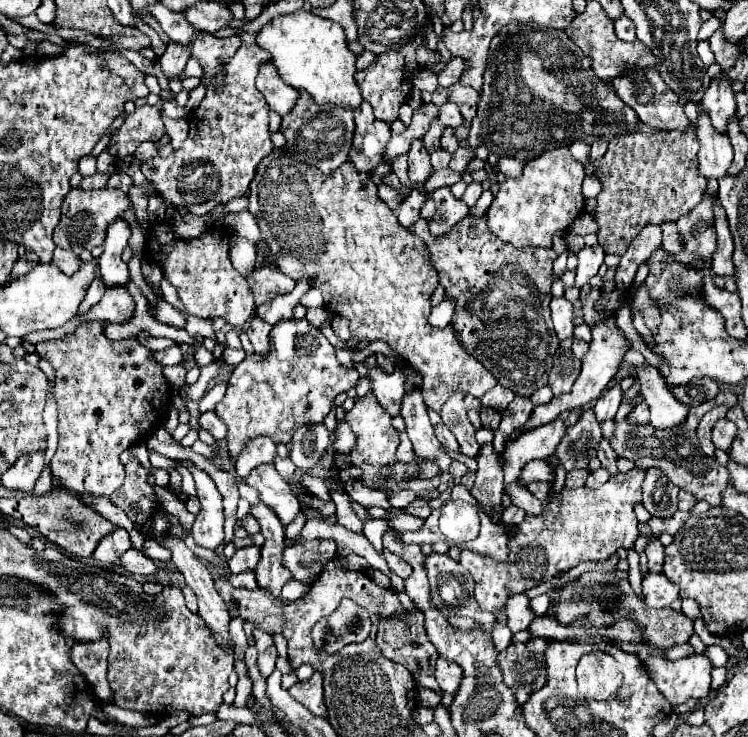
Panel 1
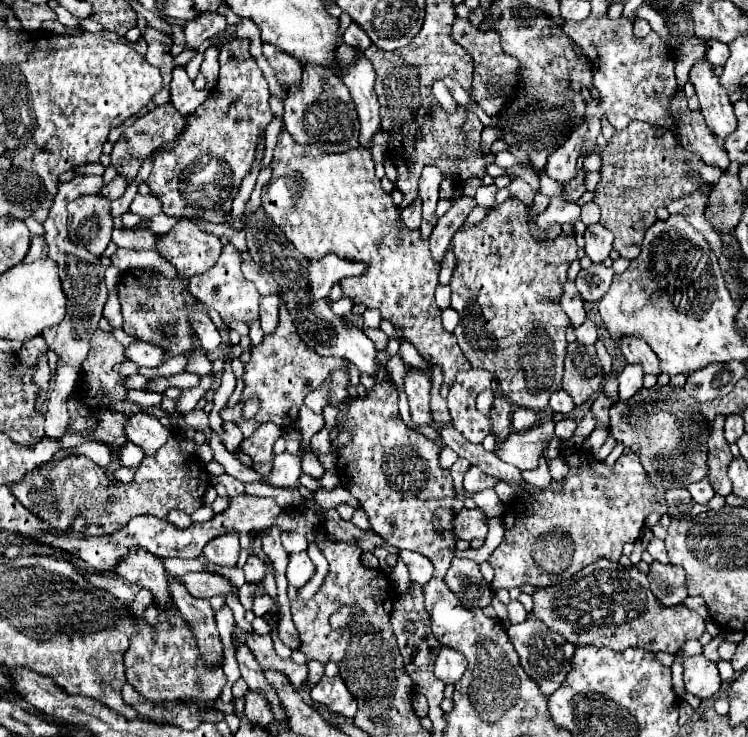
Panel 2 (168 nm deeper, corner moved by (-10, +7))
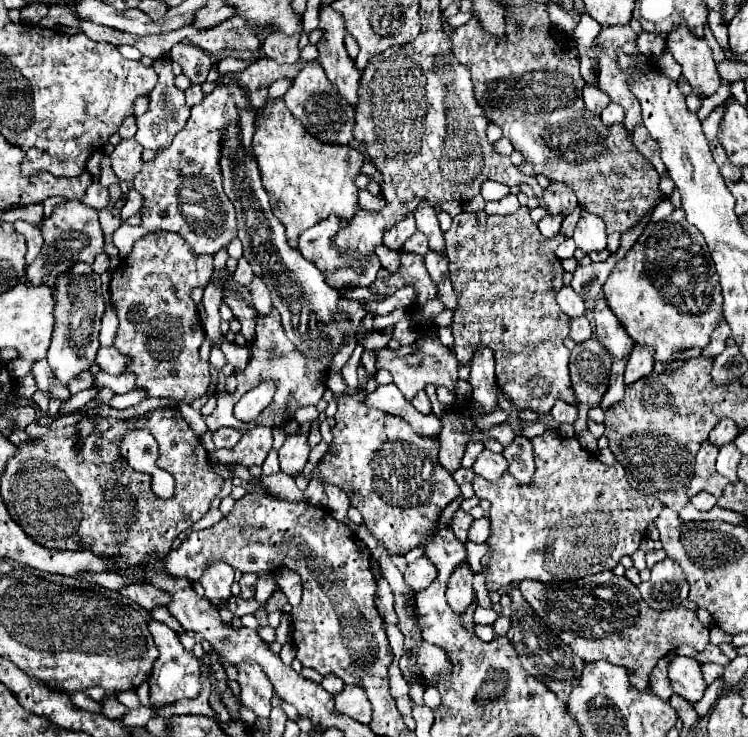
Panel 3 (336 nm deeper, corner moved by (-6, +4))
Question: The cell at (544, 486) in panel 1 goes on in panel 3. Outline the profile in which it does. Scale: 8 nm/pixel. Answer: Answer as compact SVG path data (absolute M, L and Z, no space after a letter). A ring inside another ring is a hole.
M516 434L516 438L504 448L504 458L508 458L508 472L522 484L530 484L536 472L536 462L534 462L534 450L532 450L532 440Z

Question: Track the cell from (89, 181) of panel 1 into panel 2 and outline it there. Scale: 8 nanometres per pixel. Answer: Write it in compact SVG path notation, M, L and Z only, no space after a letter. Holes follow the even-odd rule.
M90 175L90 177L74 177L70 183L64 183L58 187L58 193L54 197L54 203L50 207L48 219L44 221L44 237L48 243L48 259L52 259L58 265L60 271L60 283L64 287L64 295L68 299L68 315L64 315L62 323L44 331L42 337L46 345L58 355L58 369L54 377L54 389L48 395L46 401L46 437L60 439L66 433L66 423L70 419L68 415L68 397L78 389L80 383L80 367L84 363L84 357L90 351L90 337L92 331L98 329L98 321L102 319L102 309L108 299L106 283L104 283L104 267L100 263L100 257L88 253L84 247L76 247L66 229L66 205L74 201L80 195L92 195L98 193L104 185L102 177Z

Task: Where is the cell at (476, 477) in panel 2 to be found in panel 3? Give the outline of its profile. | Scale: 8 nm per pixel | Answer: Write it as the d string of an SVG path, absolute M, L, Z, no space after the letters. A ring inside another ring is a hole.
M554 430L532 438L536 454L536 478L532 484L520 484L512 474L500 476L496 482L488 482L480 476L472 480L474 494L478 498L490 500L490 522L492 532L488 538L488 566L482 568L486 576L486 588L490 592L502 586L516 586L518 582L530 578L538 582L562 582L578 580L588 574L612 570L622 556L634 554L646 534L646 528L662 512L662 502L656 496L644 496L636 492L628 480L622 464L606 466L592 452L584 450L576 438L562 438Z

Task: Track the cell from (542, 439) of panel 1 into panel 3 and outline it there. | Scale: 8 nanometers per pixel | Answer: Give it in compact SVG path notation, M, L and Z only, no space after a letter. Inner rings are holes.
M486 448L474 462L474 472L486 480L492 480L492 482L498 480L506 470L508 470L508 462L506 462L504 454L494 454Z

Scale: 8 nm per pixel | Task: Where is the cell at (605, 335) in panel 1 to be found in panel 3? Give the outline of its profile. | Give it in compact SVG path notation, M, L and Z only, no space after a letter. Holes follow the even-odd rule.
M680 210L644 228L636 244L608 276L604 296L630 338L640 346L650 346L656 362L664 364L678 350L708 346L710 334L724 320L720 284L708 246Z

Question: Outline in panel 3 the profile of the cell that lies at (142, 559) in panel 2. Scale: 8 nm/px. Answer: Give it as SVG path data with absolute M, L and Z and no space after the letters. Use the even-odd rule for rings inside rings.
M150 616L148 620L148 630L156 642L158 648L158 658L154 662L152 668L152 678L150 678L150 702L152 702L152 710L162 708L164 704L170 704L172 700L182 700L182 698L196 698L200 692L200 662L194 658L192 652L184 650L182 642L180 642L180 634L176 630L172 630L170 626L166 626L164 622L158 622Z

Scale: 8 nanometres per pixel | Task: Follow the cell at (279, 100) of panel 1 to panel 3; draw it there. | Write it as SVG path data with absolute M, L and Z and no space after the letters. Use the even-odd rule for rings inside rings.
M270 34L260 50L278 64L294 64L300 58L298 38L280 38L280 34Z

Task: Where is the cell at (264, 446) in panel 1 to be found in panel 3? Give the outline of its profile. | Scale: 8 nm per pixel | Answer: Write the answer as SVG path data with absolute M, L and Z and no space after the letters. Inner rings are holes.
M256 426L248 434L244 434L234 448L222 448L210 452L210 460L212 464L262 466L270 448L272 448L272 430L264 426Z

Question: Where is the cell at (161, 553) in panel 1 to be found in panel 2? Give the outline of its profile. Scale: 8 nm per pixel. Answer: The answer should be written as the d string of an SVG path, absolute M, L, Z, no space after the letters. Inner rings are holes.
M204 555L198 557L199 561L202 561L206 565L209 571L214 571L219 575L222 575L230 580L230 582L237 588L240 588L245 582L245 576L243 570L237 566L234 567L220 567L210 563Z

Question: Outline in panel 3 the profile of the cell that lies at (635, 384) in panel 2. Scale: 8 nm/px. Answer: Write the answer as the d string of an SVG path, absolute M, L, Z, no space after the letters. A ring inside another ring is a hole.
M638 346L632 350L628 364L626 364L626 372L624 372L624 384L630 386L636 380L648 376L654 368L654 358L652 358L652 350L648 350L646 346Z

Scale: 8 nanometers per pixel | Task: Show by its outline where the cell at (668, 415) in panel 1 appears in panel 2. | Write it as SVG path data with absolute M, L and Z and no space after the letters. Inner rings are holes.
M622 335L616 341L616 349L624 355L624 359L628 363L642 365L644 373L654 373L654 375L660 373L656 353L652 353L652 349L642 339L636 339L636 337L630 337L630 335Z

